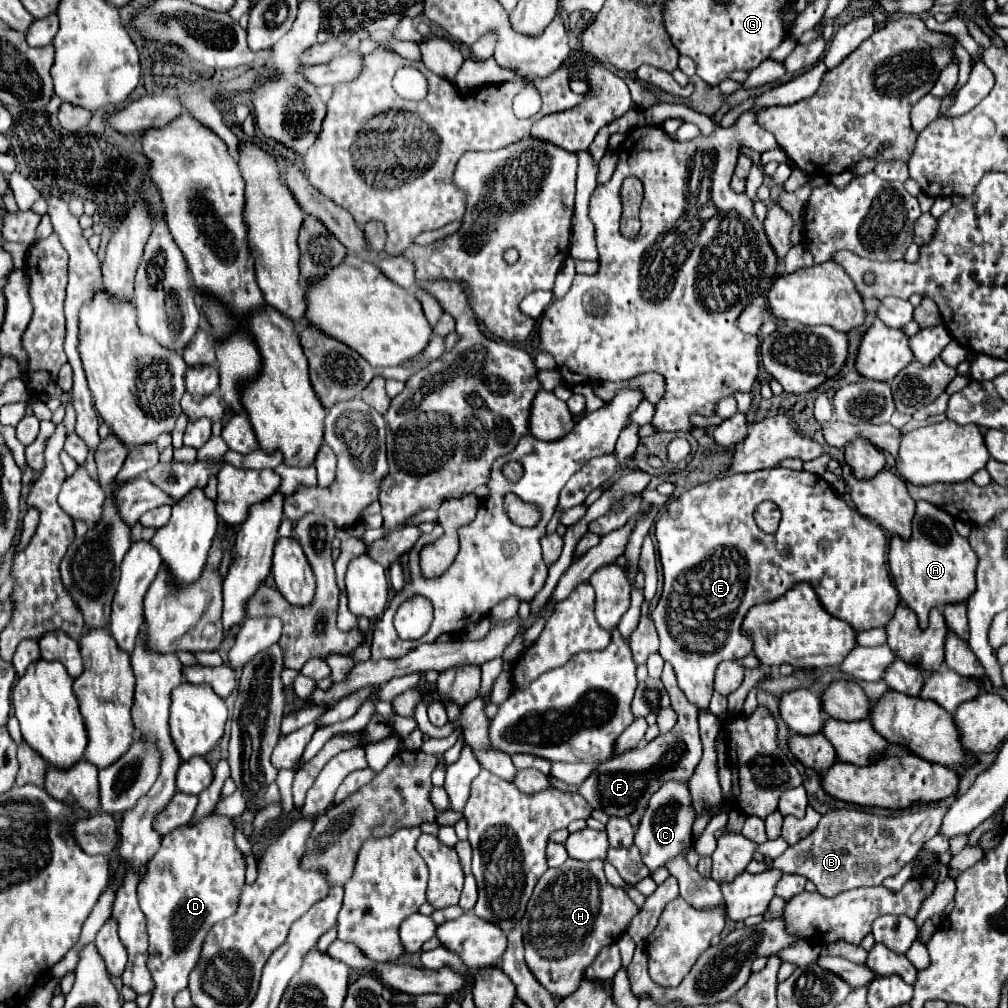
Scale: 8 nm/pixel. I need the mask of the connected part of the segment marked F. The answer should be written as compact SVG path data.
M665 662L661 680L671 696L671 706L677 712L679 720L673 730L659 734L655 740L647 742L641 748L631 748L603 764L599 764L591 776L579 786L579 794L597 810L603 810L607 816L629 816L637 804L649 802L649 796L657 792L663 780L683 780L687 782L693 776L693 768L701 760L701 740L699 740L699 726L697 726L697 712L695 704L689 704L687 696L681 692L675 680L675 672L671 664Z

